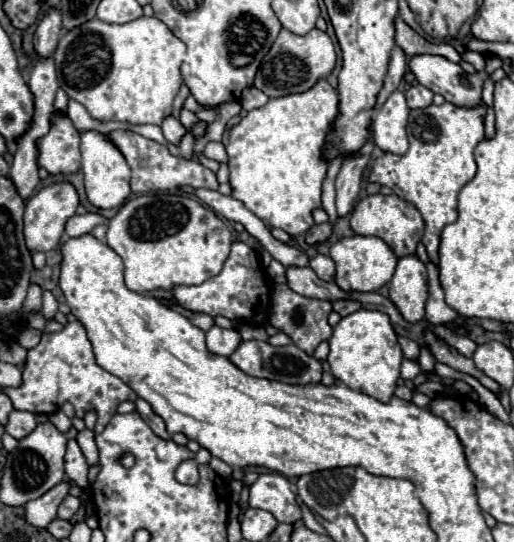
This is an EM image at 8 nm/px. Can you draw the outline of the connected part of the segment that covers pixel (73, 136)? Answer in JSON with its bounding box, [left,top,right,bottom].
[37,115,81,175]

